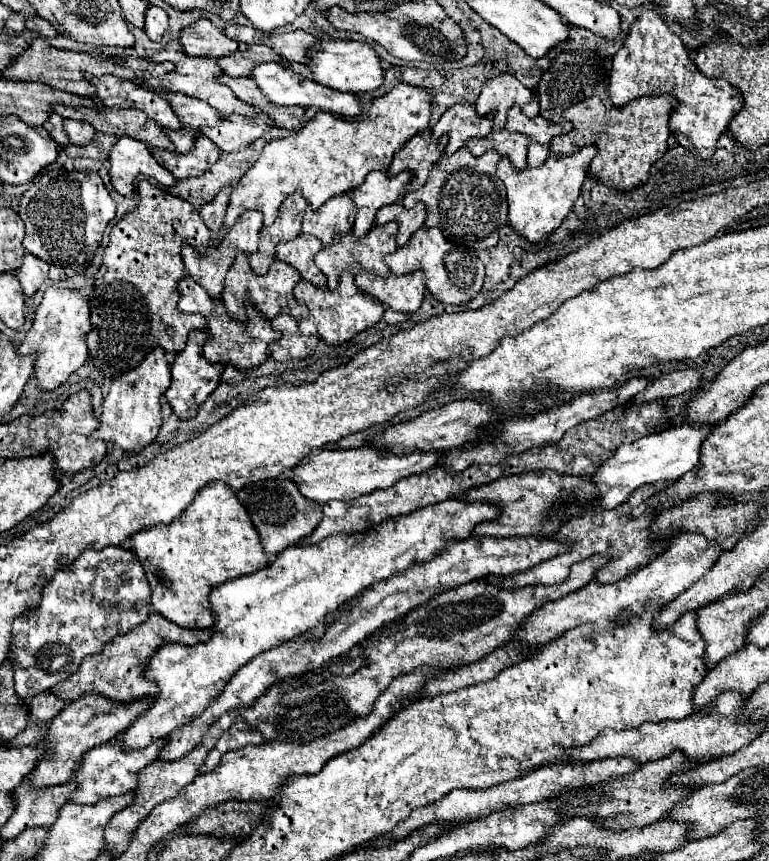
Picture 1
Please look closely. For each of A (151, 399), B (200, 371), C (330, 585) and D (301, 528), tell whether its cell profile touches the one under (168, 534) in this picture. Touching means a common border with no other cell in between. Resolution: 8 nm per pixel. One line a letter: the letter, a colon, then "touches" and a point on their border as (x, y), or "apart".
A: apart
B: apart
C: touches (226, 581)
D: touches (253, 526)

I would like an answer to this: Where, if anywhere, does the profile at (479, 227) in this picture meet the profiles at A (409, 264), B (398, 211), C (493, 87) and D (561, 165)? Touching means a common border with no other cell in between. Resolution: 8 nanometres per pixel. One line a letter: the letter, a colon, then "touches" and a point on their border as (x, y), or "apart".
A: touches (449, 239)
B: touches (414, 205)
C: apart
D: touches (505, 190)

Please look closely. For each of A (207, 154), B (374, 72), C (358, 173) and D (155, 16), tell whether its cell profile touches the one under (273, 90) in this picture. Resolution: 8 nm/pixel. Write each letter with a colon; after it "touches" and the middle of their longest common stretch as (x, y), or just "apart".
A: apart
B: touches (333, 89)
C: touches (333, 113)
D: apart

